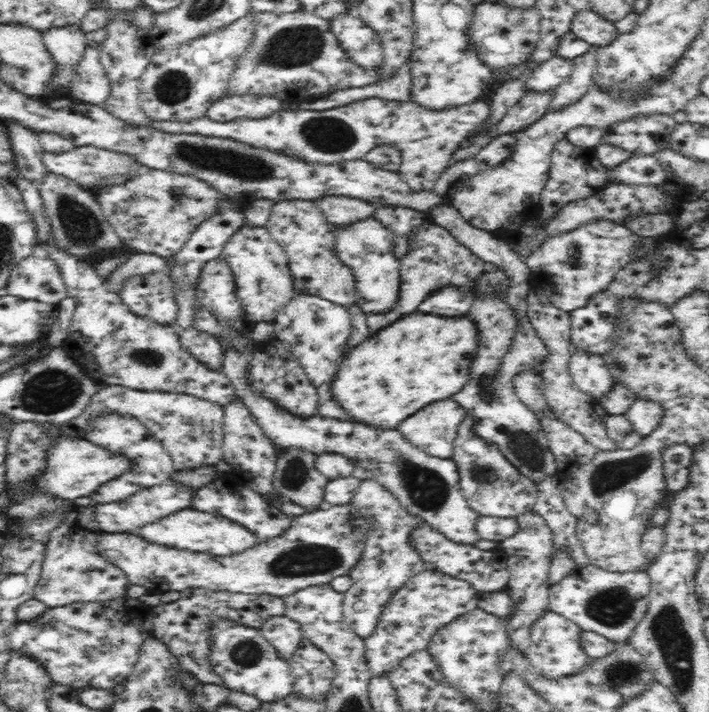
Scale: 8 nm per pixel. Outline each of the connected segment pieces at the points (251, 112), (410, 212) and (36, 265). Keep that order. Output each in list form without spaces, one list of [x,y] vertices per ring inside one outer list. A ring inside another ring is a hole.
[[[274,95],[264,96],[224,96],[217,100],[206,112],[206,117],[214,121],[234,120],[234,118],[262,118],[278,112],[282,102]]]
[[[392,205],[378,206],[374,218],[390,229],[390,236],[394,239],[394,255],[399,260],[409,251],[411,232],[429,220],[423,211]]]
[[[28,256],[9,275],[3,291],[6,295],[53,305],[68,297],[62,273],[50,258]]]

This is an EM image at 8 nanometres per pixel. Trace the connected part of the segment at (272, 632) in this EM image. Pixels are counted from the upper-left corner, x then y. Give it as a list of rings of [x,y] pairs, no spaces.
[[[285,614],[271,616],[261,626],[261,633],[274,646],[280,656],[289,660],[303,639],[300,623],[288,618]]]

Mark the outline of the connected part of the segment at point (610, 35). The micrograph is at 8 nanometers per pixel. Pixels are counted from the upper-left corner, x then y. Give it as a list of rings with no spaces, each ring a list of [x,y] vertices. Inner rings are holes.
[[[590,9],[581,11],[572,18],[571,31],[593,46],[606,47],[618,38],[618,31],[608,20]]]

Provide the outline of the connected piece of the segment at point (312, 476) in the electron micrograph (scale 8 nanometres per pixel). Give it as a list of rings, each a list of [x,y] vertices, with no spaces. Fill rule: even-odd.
[[[304,449],[280,452],[273,484],[287,501],[307,510],[325,507],[324,490],[329,480],[316,469],[316,455]]]

